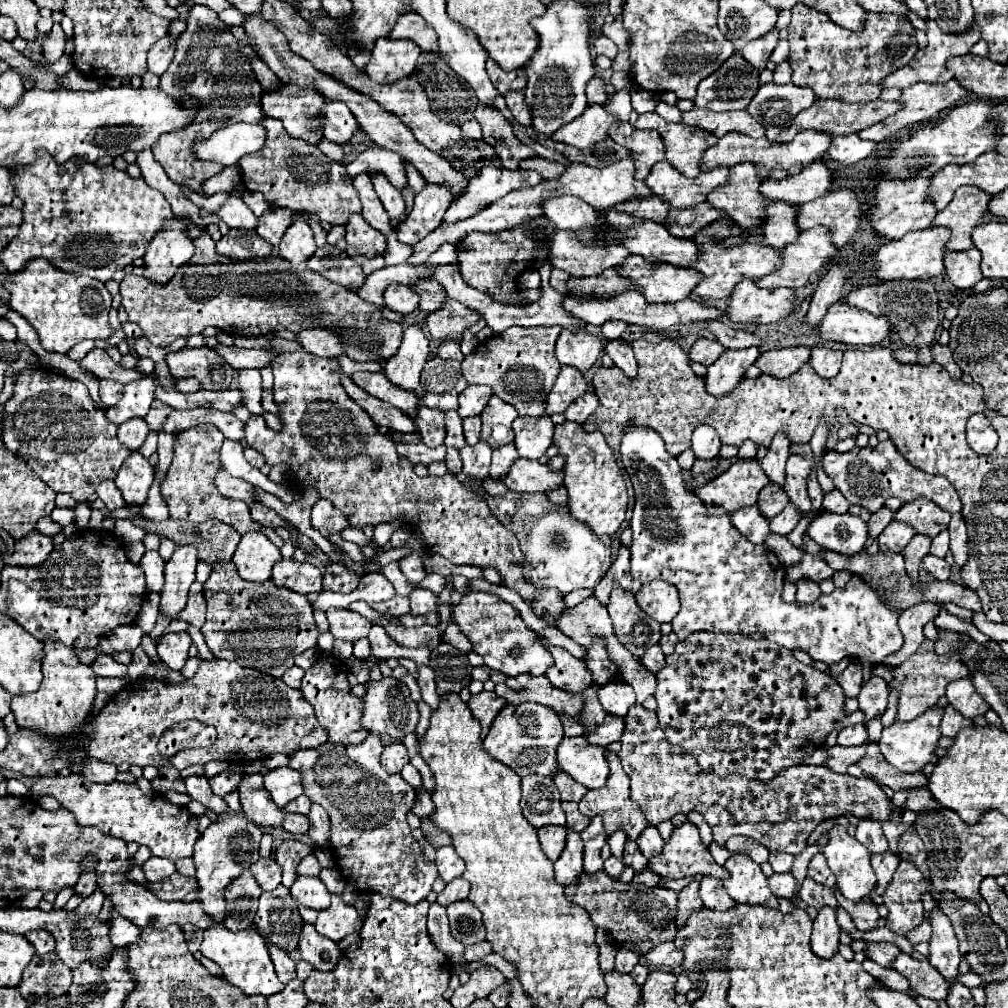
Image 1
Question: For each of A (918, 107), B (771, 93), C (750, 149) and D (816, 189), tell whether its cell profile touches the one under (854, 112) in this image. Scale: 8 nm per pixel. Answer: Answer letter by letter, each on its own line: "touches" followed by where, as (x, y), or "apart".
A: touches (884, 119)
B: touches (794, 118)
C: touches (805, 130)
D: apart

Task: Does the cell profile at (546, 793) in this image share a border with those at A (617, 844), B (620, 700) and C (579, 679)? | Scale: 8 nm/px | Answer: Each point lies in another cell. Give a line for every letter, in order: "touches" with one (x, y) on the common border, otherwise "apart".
A: apart
B: apart
C: apart

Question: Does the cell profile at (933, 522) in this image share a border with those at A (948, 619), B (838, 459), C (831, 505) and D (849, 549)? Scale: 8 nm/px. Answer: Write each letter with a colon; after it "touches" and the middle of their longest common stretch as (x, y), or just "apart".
A: apart
B: touches (931, 501)
C: apart
D: apart

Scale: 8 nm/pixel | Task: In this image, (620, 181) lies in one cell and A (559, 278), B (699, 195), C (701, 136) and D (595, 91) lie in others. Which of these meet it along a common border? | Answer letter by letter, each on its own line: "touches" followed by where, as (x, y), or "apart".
A: apart
B: touches (648, 186)
C: apart
D: apart

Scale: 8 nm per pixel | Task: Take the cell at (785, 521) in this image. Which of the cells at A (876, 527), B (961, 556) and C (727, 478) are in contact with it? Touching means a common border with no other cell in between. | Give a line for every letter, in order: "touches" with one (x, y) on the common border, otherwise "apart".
A: apart
B: apart
C: apart

